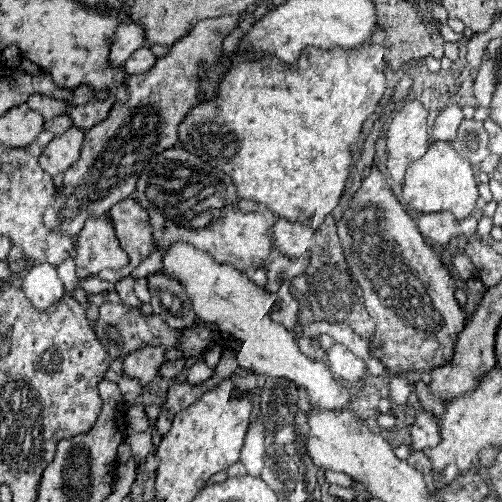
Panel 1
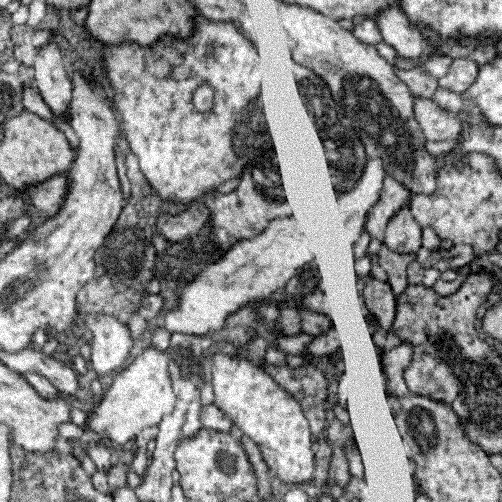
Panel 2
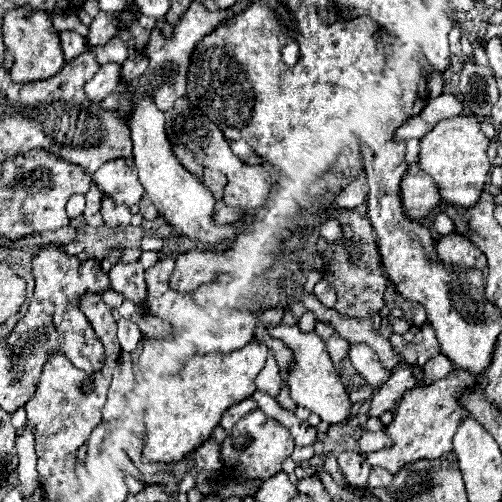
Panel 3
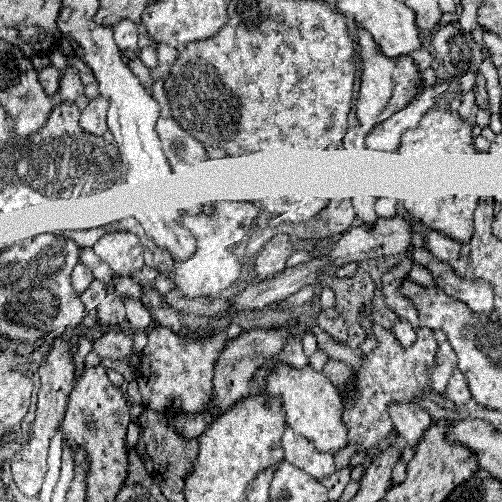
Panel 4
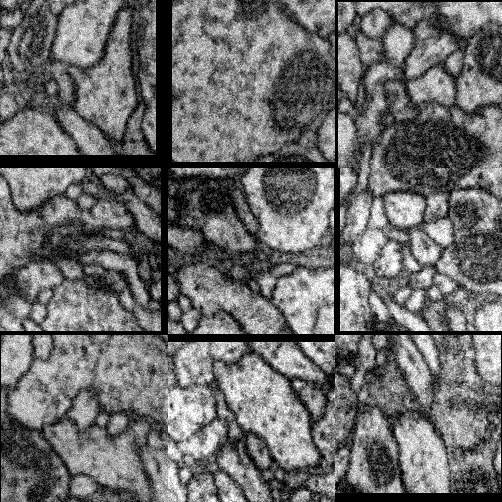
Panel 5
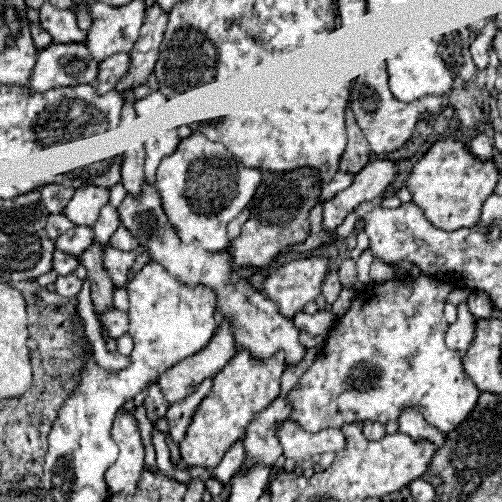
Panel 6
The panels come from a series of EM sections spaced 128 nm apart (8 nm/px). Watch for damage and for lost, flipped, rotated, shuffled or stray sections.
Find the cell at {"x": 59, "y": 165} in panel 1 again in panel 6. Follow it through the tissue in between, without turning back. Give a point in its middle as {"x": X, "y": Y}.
{"x": 110, "y": 72}

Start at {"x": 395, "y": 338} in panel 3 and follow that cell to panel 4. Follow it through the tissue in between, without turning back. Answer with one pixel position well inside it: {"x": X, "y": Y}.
{"x": 446, "y": 361}

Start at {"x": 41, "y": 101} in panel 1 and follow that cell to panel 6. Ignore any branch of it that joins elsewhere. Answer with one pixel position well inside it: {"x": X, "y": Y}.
{"x": 41, "y": 38}

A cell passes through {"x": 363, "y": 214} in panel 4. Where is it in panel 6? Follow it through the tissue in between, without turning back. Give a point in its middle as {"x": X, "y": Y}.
{"x": 387, "y": 124}

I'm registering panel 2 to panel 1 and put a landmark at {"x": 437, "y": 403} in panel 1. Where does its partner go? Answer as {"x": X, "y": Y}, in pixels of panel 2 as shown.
{"x": 26, "y": 368}

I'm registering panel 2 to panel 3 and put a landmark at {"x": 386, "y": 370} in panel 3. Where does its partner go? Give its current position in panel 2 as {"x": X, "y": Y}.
{"x": 83, "y": 373}

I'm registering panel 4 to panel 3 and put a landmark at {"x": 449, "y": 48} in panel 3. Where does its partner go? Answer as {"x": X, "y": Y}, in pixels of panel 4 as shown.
{"x": 439, "y": 33}

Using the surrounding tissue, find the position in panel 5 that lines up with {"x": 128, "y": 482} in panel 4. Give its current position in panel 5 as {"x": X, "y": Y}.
{"x": 380, "y": 421}

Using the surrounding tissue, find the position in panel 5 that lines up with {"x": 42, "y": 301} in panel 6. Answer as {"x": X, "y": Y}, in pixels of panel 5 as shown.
{"x": 453, "y": 313}

